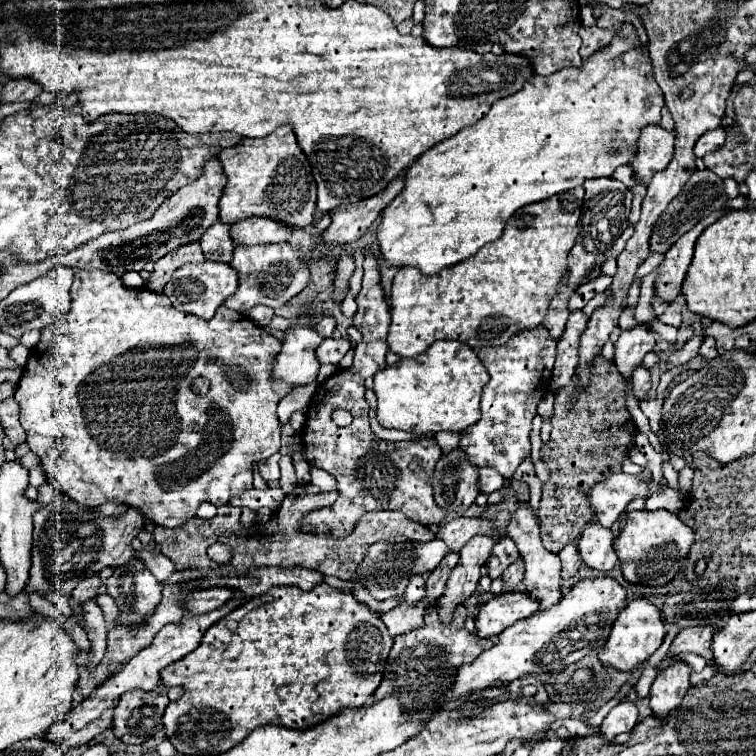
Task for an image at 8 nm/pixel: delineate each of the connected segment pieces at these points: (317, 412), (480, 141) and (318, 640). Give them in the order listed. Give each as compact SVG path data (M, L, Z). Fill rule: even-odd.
M372 251L364 253L364 283L362 291L356 297L358 313L352 319L352 325L362 333L362 341L354 349L354 363L348 369L332 375L324 383L318 385L316 395L306 413L306 425L302 433L306 461L322 467L338 481L338 501L330 507L332 513L316 513L304 519L300 531L332 535L336 539L344 539L354 529L356 521L366 511L400 511L408 519L432 525L442 523L446 519L446 511L440 509L432 499L430 479L434 473L436 461L442 457L442 451L434 437L416 439L416 441L380 441L370 431L368 419L368 403L364 399L364 381L372 377L376 371L386 367L384 355L388 351L386 335L390 327L390 311L384 301L384 293L380 287L380 261ZM336 409L346 409L354 415L354 421L348 427L338 427L332 421L332 413Z
M624 23L618 29L618 35L614 35L610 47L604 47L602 51L598 51L598 53L590 55L588 59L584 59L582 67L566 67L566 69L560 69L560 71L556 71L556 73L552 73L548 77L532 75L532 79L524 83L522 91L518 91L518 93L514 93L510 97L498 99L498 103L492 105L488 115L484 115L476 125L462 129L458 135L430 147L424 155L420 155L420 159L406 173L404 191L382 211L382 223L378 227L378 243L380 243L380 251L382 251L384 259L390 265L412 265L412 267L418 267L424 275L436 275L440 269L456 265L458 261L464 261L464 259L476 255L476 251L480 247L484 247L486 243L496 241L502 235L506 221L512 217L512 213L516 209L520 209L524 205L530 205L530 203L536 203L536 201L544 201L544 199L552 197L554 193L574 189L574 187L582 185L582 181L586 181L586 179L610 177L616 167L630 163L634 159L634 155L636 155L636 141L640 137L640 129L646 127L646 125L658 125L662 107L664 107L664 95L662 95L658 83L654 81L648 49L640 43L636 27L632 23Z
M326 583L312 591L298 587L272 587L266 595L252 597L222 621L214 623L198 649L178 663L162 669L164 685L180 685L184 695L164 711L168 741L184 755L218 755L240 743L250 731L266 723L288 729L308 729L346 707L362 707L378 689L394 639L380 615L358 603L350 593Z

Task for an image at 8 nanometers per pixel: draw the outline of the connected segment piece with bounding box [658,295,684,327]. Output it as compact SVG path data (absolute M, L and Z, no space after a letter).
M678 295L678 299L674 301L674 305L670 305L658 319L660 319L662 323L666 323L666 325L678 327L678 325L680 325L680 309L682 309L682 307L684 307L684 297Z

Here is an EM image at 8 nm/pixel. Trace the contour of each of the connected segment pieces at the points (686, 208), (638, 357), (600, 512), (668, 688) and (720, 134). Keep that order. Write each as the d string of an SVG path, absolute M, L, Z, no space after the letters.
M708 169L694 171L694 175L686 181L682 193L670 201L662 219L658 219L658 223L654 223L654 231L650 237L650 251L652 253L666 253L686 231L690 231L698 221L702 221L710 213L720 211L720 209L744 209L744 203L746 203L746 199L742 195L736 199L726 197L724 181L716 173L712 173Z
M636 325L630 331L622 331L614 343L614 365L622 377L630 377L632 371L642 365L642 359L654 347L654 335L644 325Z
M616 473L616 475L610 475L608 481L602 481L602 483L594 485L594 487L590 489L590 493L588 493L588 501L590 501L592 509L596 511L598 523L604 525L604 527L612 527L612 525L618 521L618 517L626 511L626 505L628 505L632 499L638 499L638 497L648 499L648 497L654 493L654 491L650 491L650 487L652 487L652 477L650 477L650 479L642 479L642 477L638 477L638 475Z
M676 661L672 667L660 671L650 689L650 709L658 719L664 719L678 703L682 703L686 691L690 689L690 667Z
M714 129L714 131L708 131L706 135L702 135L698 139L698 143L694 145L694 155L696 157L704 157L706 153L714 151L714 149L720 149L726 141L726 131L724 129Z

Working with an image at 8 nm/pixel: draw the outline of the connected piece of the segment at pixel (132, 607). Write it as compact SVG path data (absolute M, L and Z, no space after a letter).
M134 559L128 565L122 565L114 571L114 575L108 579L106 593L114 597L120 609L120 617L116 625L144 625L162 599L162 585L154 579L154 575L146 569L146 565L142 567L142 563Z

